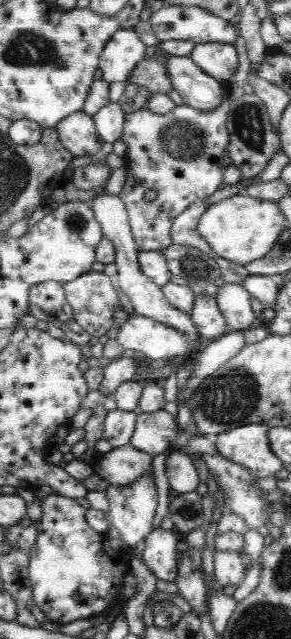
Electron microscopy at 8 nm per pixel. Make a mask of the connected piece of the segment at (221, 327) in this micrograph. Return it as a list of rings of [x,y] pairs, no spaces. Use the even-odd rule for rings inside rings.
[[[196,294],[194,309],[189,314],[204,343],[216,340],[231,331],[215,298],[208,294]]]

